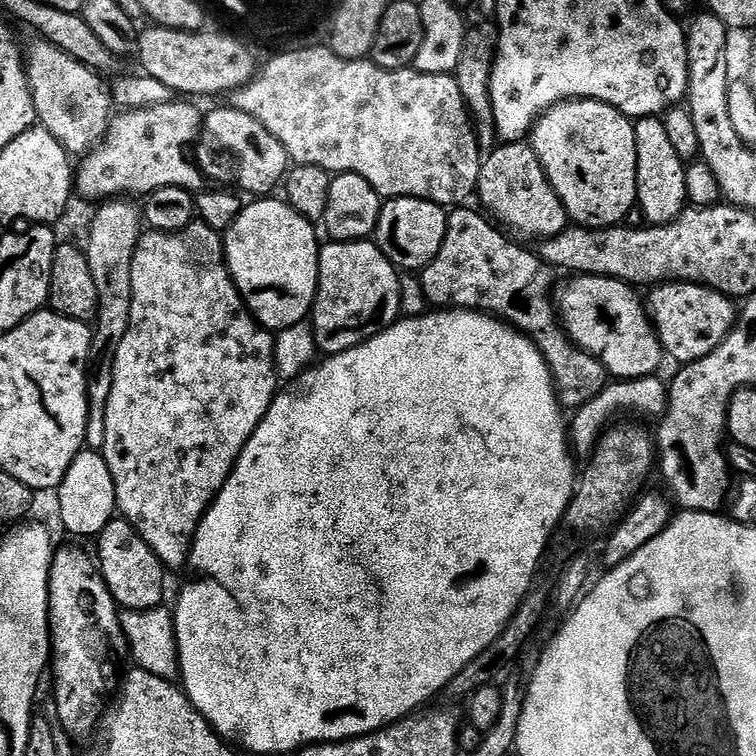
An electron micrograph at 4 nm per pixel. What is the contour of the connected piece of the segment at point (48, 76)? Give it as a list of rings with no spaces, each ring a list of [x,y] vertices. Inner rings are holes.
[[[37,39],[26,48],[28,85],[34,98],[36,119],[73,157],[80,158],[92,151],[108,132],[114,115],[112,89],[101,73],[70,58],[58,46]]]

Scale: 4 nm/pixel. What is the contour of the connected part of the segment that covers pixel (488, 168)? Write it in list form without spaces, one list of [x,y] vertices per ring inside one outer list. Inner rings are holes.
[[[504,142],[492,148],[483,157],[480,165],[480,177],[478,178],[476,192],[478,197],[480,196],[481,202],[488,207],[486,210],[491,217],[494,217],[501,225],[506,224],[516,229],[518,233],[524,236],[547,238],[562,234],[565,228],[569,227],[570,219],[567,210],[564,209],[563,202],[559,200],[558,194],[555,193],[554,186],[548,181],[538,154],[527,143]]]

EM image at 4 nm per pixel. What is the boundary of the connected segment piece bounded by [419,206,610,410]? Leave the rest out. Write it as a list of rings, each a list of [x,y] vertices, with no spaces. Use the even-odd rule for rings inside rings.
[[[460,206],[449,211],[448,229],[442,242],[442,250],[438,250],[435,258],[419,273],[420,288],[424,291],[425,298],[432,303],[429,305],[437,309],[462,308],[470,312],[482,312],[511,324],[517,332],[523,332],[528,339],[536,343],[536,349],[548,363],[557,400],[565,409],[581,408],[609,383],[608,371],[602,362],[598,362],[598,358],[594,358],[575,344],[558,323],[558,312],[554,307],[554,288],[552,292],[553,269],[549,268],[535,251],[527,252],[526,249],[519,248],[514,241],[507,240],[499,230],[501,231],[487,215],[479,216],[478,213],[471,212],[468,206]]]

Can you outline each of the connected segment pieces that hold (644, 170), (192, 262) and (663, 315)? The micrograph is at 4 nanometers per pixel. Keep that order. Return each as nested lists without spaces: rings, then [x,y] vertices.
[[[645,116],[635,121],[637,136],[637,200],[636,203],[641,210],[643,219],[649,225],[668,224],[672,220],[677,220],[681,212],[688,204],[686,194],[686,167],[685,161],[678,158],[674,151],[674,146],[670,138],[666,135],[666,126],[663,119],[654,116]]]
[[[193,222],[187,224],[180,232],[145,231],[136,243],[136,253],[132,259],[132,305],[128,315],[128,323],[112,354],[112,385],[110,398],[104,411],[104,447],[102,453],[112,475],[112,485],[116,488],[116,508],[119,515],[136,528],[136,532],[144,539],[160,559],[165,569],[183,569],[188,563],[188,551],[192,549],[192,535],[196,533],[200,519],[208,509],[213,498],[224,485],[237,458],[248,445],[249,438],[262,422],[262,418],[270,410],[272,400],[278,391],[276,359],[274,358],[274,336],[267,328],[261,328],[244,306],[240,291],[228,273],[224,259],[224,242],[221,233],[210,230],[210,226]]]
[[[657,284],[646,296],[646,311],[648,319],[656,331],[656,337],[660,339],[660,346],[669,357],[677,360],[677,365],[692,364],[695,360],[706,358],[720,343],[732,332],[732,326],[738,319],[738,308],[733,297],[724,296],[713,288],[707,288],[701,284]]]

